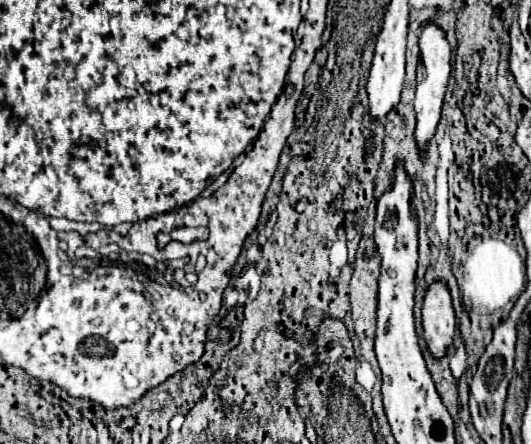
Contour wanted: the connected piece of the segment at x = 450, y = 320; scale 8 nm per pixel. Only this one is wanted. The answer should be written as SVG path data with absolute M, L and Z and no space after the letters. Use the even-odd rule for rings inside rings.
M434 282L428 288L422 306L422 322L424 322L424 340L432 358L438 360L444 358L456 332L452 298L444 282Z

